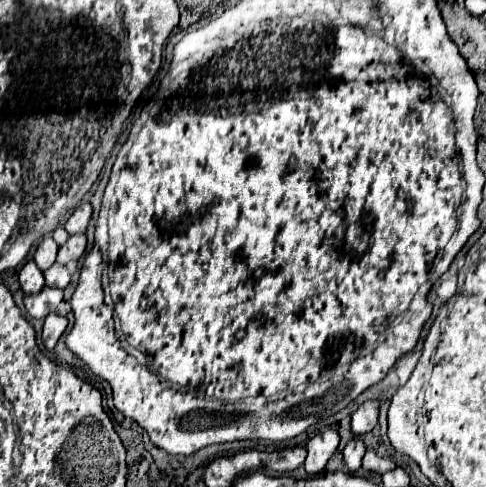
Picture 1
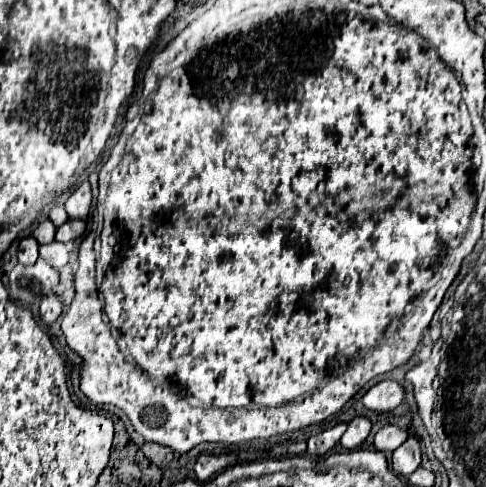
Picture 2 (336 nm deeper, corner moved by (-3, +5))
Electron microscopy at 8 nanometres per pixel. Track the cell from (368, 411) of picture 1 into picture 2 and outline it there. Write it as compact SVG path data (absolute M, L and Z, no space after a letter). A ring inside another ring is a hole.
M383 380L365 392L363 404L367 410L385 414L395 410L403 402L403 396L405 392L401 384L397 384L395 380Z

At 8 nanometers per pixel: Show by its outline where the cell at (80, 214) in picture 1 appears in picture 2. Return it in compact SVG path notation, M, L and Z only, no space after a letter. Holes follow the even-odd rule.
M87 180L79 182L75 186L75 190L71 192L69 200L65 202L65 210L69 214L69 218L79 218L79 220L87 220L89 210L91 210L91 186Z

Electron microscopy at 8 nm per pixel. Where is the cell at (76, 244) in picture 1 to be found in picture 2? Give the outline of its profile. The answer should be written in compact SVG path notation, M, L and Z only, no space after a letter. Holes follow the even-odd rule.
M67 220L63 226L57 228L57 236L55 240L57 242L63 242L63 244L69 244L69 242L75 242L77 238L81 238L85 234L87 226L83 220Z

